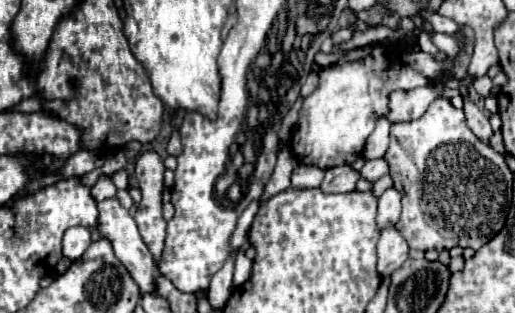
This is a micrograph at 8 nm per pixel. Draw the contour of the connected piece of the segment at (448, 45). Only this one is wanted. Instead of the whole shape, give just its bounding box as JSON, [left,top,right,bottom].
[428,31,458,57]

